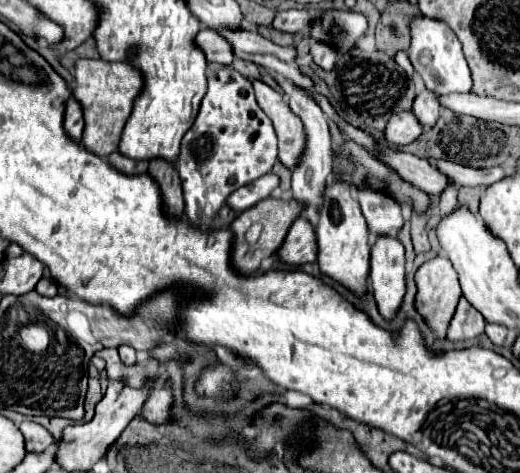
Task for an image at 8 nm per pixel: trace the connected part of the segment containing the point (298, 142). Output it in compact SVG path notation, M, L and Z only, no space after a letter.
M254 81L254 91L258 105L274 123L274 131L278 135L278 159L288 169L296 167L296 163L300 163L300 155L304 153L306 143L304 125L300 123L300 117L286 105L282 95L266 83Z

